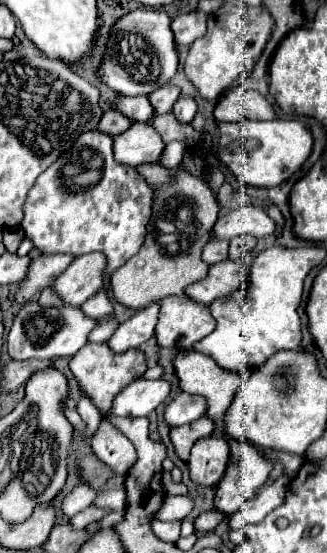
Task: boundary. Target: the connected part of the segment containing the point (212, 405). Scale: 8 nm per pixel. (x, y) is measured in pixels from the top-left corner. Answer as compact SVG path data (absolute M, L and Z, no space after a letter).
M191 350L191 352L185 352L185 354L179 354L175 358L175 374L179 378L179 384L181 384L181 390L183 392L193 392L193 394L201 394L207 398L207 418L213 420L215 428L217 428L217 434L223 436L227 442L233 442L233 438L225 432L225 412L227 408L231 406L233 398L235 398L235 392L241 388L241 384L247 380L247 372L229 372L229 370L223 370L215 364L215 360Z

